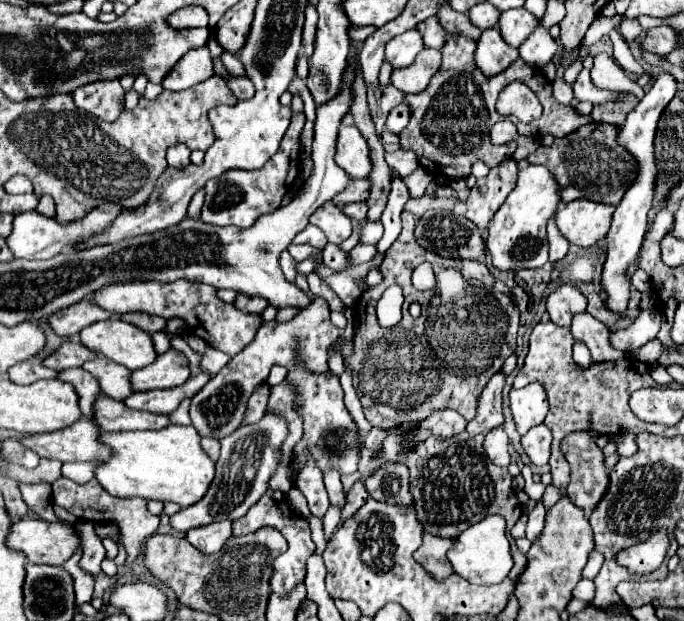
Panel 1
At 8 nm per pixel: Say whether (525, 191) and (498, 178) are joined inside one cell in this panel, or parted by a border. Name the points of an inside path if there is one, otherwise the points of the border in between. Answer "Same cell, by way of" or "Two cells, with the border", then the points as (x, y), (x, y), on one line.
Two cells, with the border (485, 233), (492, 216), (502, 206), (508, 194), (516, 187), (519, 170)

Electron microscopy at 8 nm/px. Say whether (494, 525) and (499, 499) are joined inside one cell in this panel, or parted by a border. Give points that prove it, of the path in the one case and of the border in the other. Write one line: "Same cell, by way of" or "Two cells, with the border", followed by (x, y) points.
Two cells, with the border (457, 538), (464, 530), (480, 523), (480, 520), (488, 516), (503, 516), (506, 521), (507, 539), (509, 540), (513, 560)

